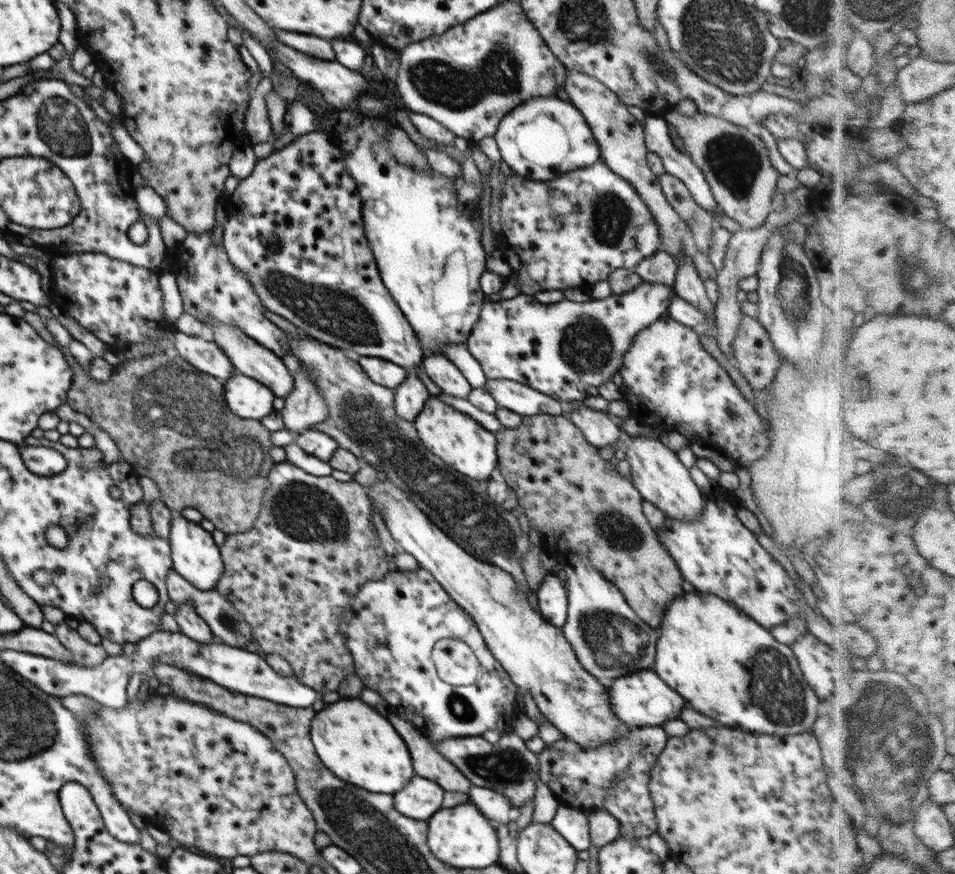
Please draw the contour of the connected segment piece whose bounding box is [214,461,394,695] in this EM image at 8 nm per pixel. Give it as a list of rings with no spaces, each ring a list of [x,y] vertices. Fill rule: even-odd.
[[[288,461],[272,464],[267,474],[269,485],[262,495],[262,506],[260,513],[253,522],[249,531],[227,535],[224,543],[219,547],[223,562],[223,573],[215,586],[226,600],[229,600],[236,610],[242,614],[242,618],[252,627],[255,641],[261,646],[266,654],[279,654],[290,663],[293,674],[296,675],[305,685],[313,688],[318,694],[338,690],[338,685],[349,674],[355,674],[355,666],[351,652],[346,646],[343,634],[338,630],[339,620],[342,613],[347,609],[351,596],[368,581],[382,580],[382,577],[394,569],[393,563],[388,558],[387,552],[383,549],[372,520],[372,502],[368,490],[355,480],[342,482],[331,476],[314,476],[304,472],[301,468],[294,466]]]

